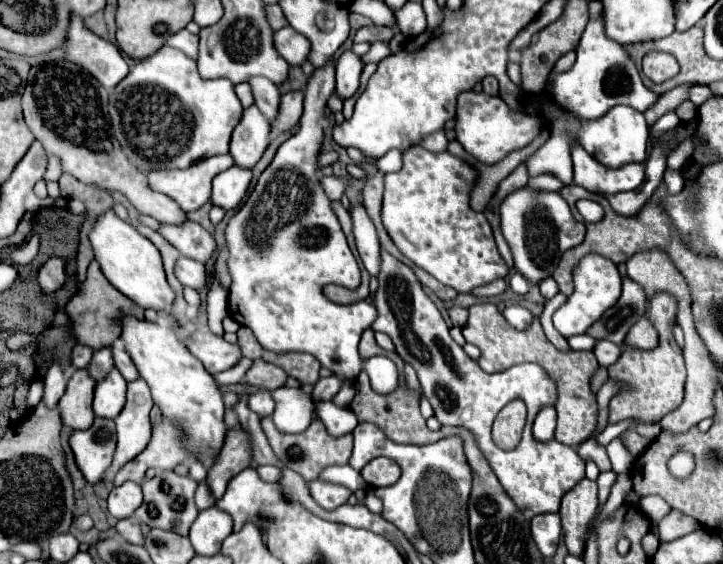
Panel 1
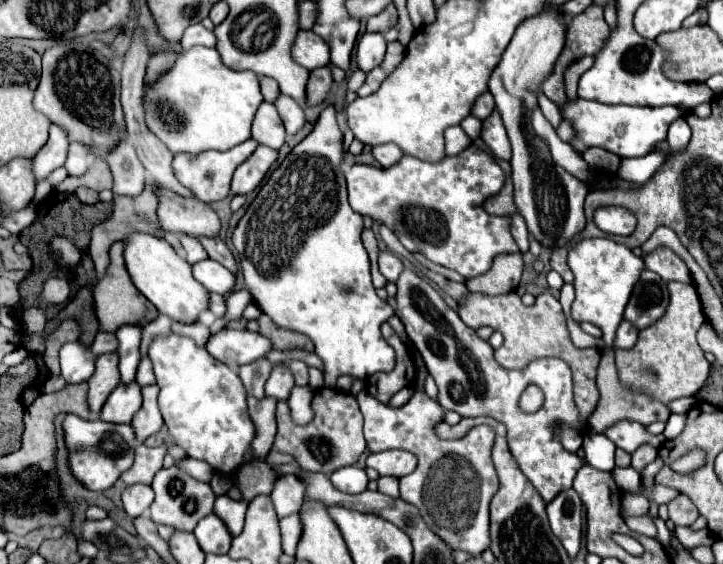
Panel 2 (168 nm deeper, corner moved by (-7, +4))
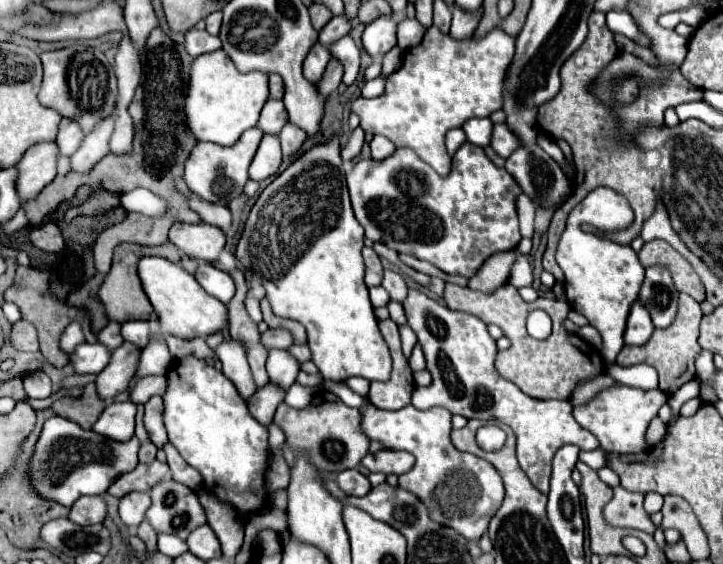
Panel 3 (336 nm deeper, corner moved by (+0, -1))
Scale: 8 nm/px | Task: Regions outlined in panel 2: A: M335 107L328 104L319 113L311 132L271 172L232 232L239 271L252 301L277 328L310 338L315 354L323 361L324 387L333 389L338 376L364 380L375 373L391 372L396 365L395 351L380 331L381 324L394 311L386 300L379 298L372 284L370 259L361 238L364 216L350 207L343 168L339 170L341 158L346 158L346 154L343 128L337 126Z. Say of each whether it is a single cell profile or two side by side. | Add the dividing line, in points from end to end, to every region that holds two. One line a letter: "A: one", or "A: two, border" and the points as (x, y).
A: one

